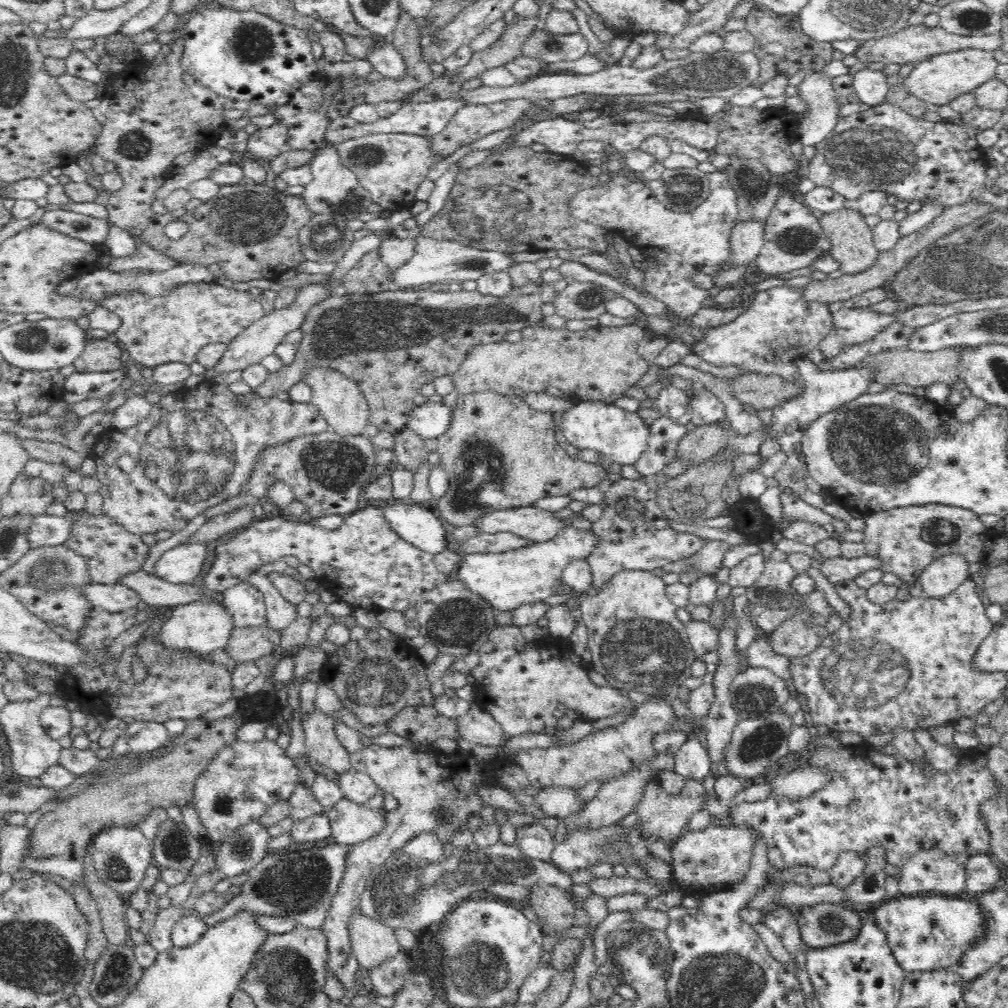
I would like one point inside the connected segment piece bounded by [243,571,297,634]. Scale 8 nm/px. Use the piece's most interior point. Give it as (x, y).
(280, 613)

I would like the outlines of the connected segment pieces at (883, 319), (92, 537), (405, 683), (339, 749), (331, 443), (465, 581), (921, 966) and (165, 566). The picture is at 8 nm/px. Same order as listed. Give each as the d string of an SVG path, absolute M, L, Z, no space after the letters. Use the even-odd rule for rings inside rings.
M869 308L838 310L833 313L833 332L820 340L818 348L825 357L835 357L844 347L871 339L892 322L898 322L898 313L886 315Z
M86 509L72 510L69 516L71 531L63 545L85 558L90 581L116 583L120 576L142 569L142 564L148 559L150 547L142 541L139 534L126 530L116 519L104 513L104 510L100 514L92 514Z
M382 638L371 641L352 640L338 646L332 654L328 654L328 660L321 669L321 677L324 685L334 690L344 707L353 713L360 722L366 726L378 726L392 720L404 708L408 706L430 706L434 702L430 690L430 682L426 678L428 666L417 655L417 650L405 643L405 638L396 641Z
M316 710L312 715L302 717L302 727L306 735L306 754L310 758L317 760L323 768L334 770L337 774L346 774L351 769L350 752L338 741L334 731L334 721L324 717L320 711Z
M328 430L264 450L259 456L257 471L274 474L278 481L286 483L312 518L331 514L347 516L359 508L357 502L362 490L381 471L376 465L376 447L370 437L340 436Z
M566 526L552 541L532 543L523 549L496 554L464 554L452 579L461 582L465 589L487 602L492 610L506 612L524 604L540 602L556 595L554 586L569 560L587 558L595 545L590 530Z
M974 894L959 896L914 895L890 898L882 906L869 909L878 925L887 933L888 945L894 951L896 961L908 973L913 970L933 971L956 965L964 958L970 948L983 941L988 933L988 914Z
M183 544L166 550L154 564L154 575L172 584L194 584L204 563L211 560L211 546Z

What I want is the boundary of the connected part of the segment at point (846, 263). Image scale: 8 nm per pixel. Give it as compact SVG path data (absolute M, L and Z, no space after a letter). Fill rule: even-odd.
M847 209L841 212L820 217L820 223L824 230L824 237L829 243L829 255L840 264L838 270L843 274L858 274L868 270L876 263L879 251L874 245L874 234L866 222L865 217L858 210Z

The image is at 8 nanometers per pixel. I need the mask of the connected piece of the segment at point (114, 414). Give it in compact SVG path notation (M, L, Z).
M144 394L128 397L122 406L102 417L99 429L132 428L149 415L151 406Z

